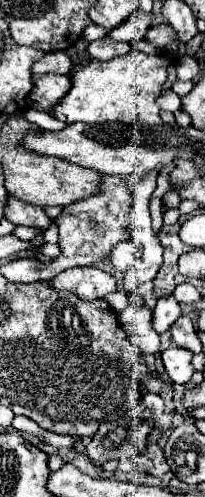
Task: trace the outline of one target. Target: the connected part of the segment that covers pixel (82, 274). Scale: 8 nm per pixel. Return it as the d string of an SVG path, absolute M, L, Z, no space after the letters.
M94 266L88 268L68 268L48 280L48 286L54 290L74 292L82 300L104 298L110 292L116 292L116 280Z

